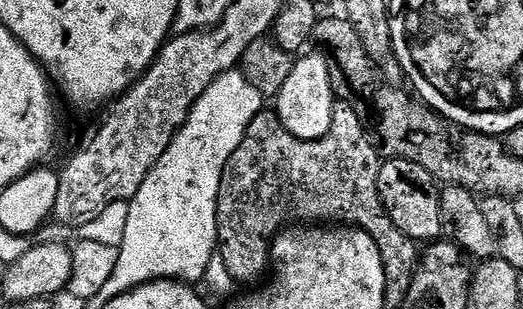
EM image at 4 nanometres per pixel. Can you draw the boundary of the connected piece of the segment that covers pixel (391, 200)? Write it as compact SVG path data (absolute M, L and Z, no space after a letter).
M388 159L380 166L376 183L383 208L389 213L391 220L411 239L435 241L444 234L443 210L439 204L441 191L429 169L417 165L411 159Z

